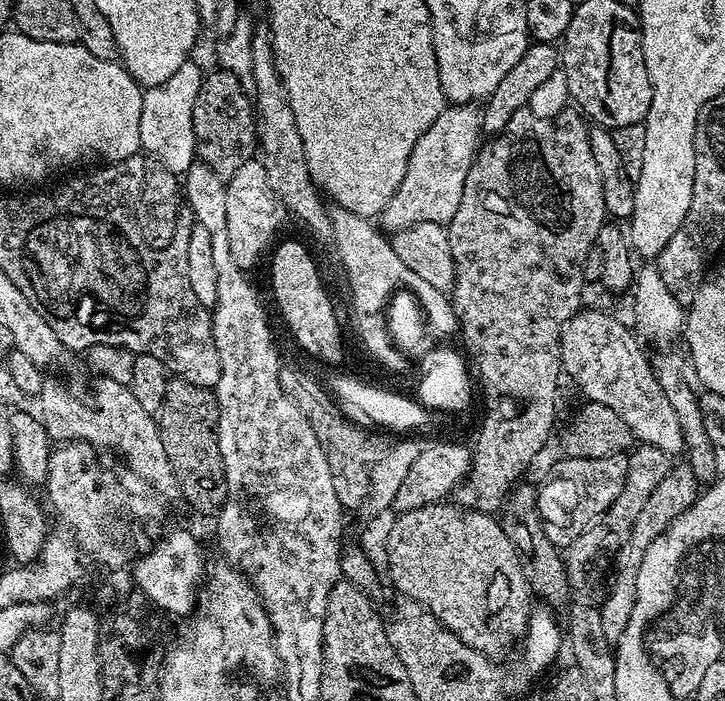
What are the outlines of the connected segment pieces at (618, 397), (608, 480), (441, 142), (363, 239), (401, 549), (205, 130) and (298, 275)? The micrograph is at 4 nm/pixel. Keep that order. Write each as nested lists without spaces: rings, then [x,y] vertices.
[[[596,308],[575,312],[562,326],[560,367],[567,379],[569,376],[584,391],[585,401],[610,406],[630,426],[640,444],[649,444],[669,454],[683,453],[684,435],[678,414],[674,414],[670,398],[662,394],[662,386],[658,386],[652,369],[653,361],[640,349],[637,333],[629,325],[628,328],[610,313]]]
[[[627,455],[606,458],[568,456],[552,468],[548,481],[538,488],[538,510],[546,530],[546,538],[558,546],[573,544],[591,524],[603,516],[606,509],[622,494],[628,469]]]
[[[473,105],[445,106],[438,118],[434,118],[430,130],[426,130],[426,134],[414,142],[406,174],[390,202],[379,214],[381,229],[395,234],[422,222],[447,225],[458,210],[466,176],[481,143],[480,136],[482,137],[482,116]]]
[[[333,207],[330,212],[332,218],[331,239],[336,240],[336,252],[340,255],[340,264],[344,267],[344,272],[348,275],[348,288],[352,291],[352,308],[356,311],[356,328],[360,331],[360,336],[364,341],[363,347],[376,348],[376,352],[384,352],[384,340],[380,336],[387,336],[389,332],[380,332],[380,319],[386,316],[388,301],[392,293],[397,288],[408,288],[419,300],[419,307],[423,309],[426,317],[426,324],[429,329],[437,336],[448,336],[451,332],[455,333],[458,328],[458,317],[455,308],[452,307],[452,301],[442,290],[430,286],[430,282],[418,278],[398,254],[394,254],[391,239],[371,219],[354,214],[345,208]]]
[[[455,502],[401,512],[388,536],[384,558],[388,562],[388,576],[400,591],[399,595],[428,608],[430,614],[434,614],[442,626],[458,634],[466,646],[496,658],[499,652],[507,650],[515,636],[520,638],[527,633],[528,620],[534,611],[534,593],[528,586],[522,562],[495,515],[462,508]]]
[[[217,67],[215,71],[205,75],[202,86],[198,86],[198,98],[194,98],[194,138],[199,163],[210,166],[214,174],[227,178],[238,170],[238,166],[257,155],[257,115],[253,97],[247,87],[244,89],[245,81],[222,67]]]
[[[296,240],[277,243],[272,256],[272,296],[292,331],[292,336],[316,360],[325,360],[336,366],[344,356],[344,340],[340,337],[340,324],[336,321],[336,308],[324,289],[324,280],[316,269],[316,260]]]

